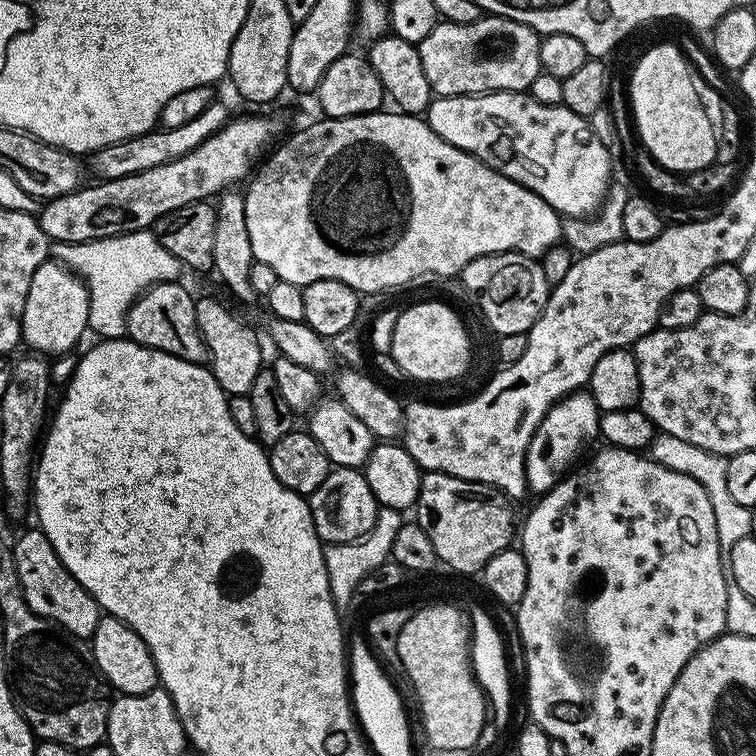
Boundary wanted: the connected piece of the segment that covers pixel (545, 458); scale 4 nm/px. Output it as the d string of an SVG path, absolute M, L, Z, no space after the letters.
M588 390L571 392L548 409L538 430L534 430L534 438L530 438L530 446L526 450L524 477L529 493L546 493L573 471L574 465L581 459L579 456L584 451L587 453L593 447L591 444L598 440L601 415L602 409L596 405L596 400Z

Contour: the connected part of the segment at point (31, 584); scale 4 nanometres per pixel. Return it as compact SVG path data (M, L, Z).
M32 526L29 532L24 532L16 541L11 541L14 570L18 570L18 582L22 582L22 594L26 598L26 606L35 616L52 620L70 634L80 640L88 640L98 630L98 622L102 609L97 602L66 570L62 558L54 550L50 538L40 531L39 527Z

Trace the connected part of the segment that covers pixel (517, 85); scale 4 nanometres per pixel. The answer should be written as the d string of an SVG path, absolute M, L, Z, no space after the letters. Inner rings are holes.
M481 15L469 24L437 23L430 34L418 46L422 58L422 70L430 78L430 86L436 96L478 96L481 92L522 92L531 89L540 67L541 33L522 22L514 22L505 16Z

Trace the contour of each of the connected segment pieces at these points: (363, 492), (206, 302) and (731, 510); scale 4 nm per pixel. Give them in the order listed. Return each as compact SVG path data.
M333 467L326 474L326 482L322 482L322 486L318 486L318 490L311 492L306 499L314 518L314 530L324 544L353 544L355 540L361 540L376 525L382 507L374 498L374 490L370 490L370 482L366 482L363 471L358 468Z
M202 295L196 301L196 325L208 347L210 370L218 386L222 386L222 390L228 396L248 395L250 386L254 386L254 378L258 378L258 374L262 371L263 364L260 363L264 360L263 354L260 353L260 340L256 337L255 330L250 325L243 324L222 301L215 300L212 296L203 297Z
M663 434L657 435L650 445L651 459L657 460L662 466L670 470L678 470L678 474L686 474L694 478L706 490L710 498L710 506L714 506L714 522L718 530L718 542L721 549L727 550L734 546L741 538L753 535L752 515L753 509L741 506L734 502L730 490L726 487L726 466L727 459L710 450L702 450L698 446L690 446L690 442L682 442L682 438L674 438Z

